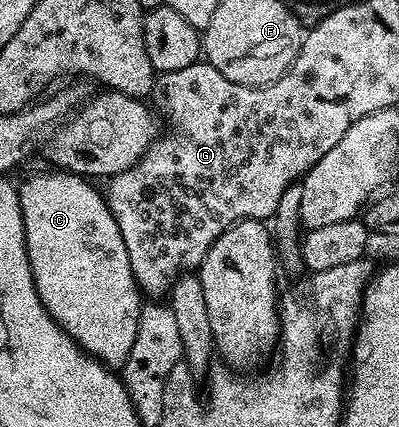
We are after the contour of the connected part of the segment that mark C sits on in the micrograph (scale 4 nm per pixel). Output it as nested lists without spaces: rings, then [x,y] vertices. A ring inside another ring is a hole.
[[[51,171],[55,173],[39,173],[36,177],[28,179],[24,185],[18,186],[19,202],[21,203],[21,215],[25,223],[25,247],[29,255],[29,267],[33,271],[33,283],[37,287],[37,295],[49,311],[49,315],[70,335],[76,343],[81,346],[85,353],[103,362],[108,367],[122,367],[126,363],[130,348],[133,347],[133,341],[137,338],[137,329],[139,323],[139,313],[142,311],[144,302],[139,301],[141,290],[135,284],[133,267],[129,263],[129,251],[125,247],[125,239],[121,239],[121,231],[117,227],[117,219],[113,219],[111,208],[107,205],[106,196],[94,189],[92,182],[85,177],[78,177],[75,173],[66,171]]]

